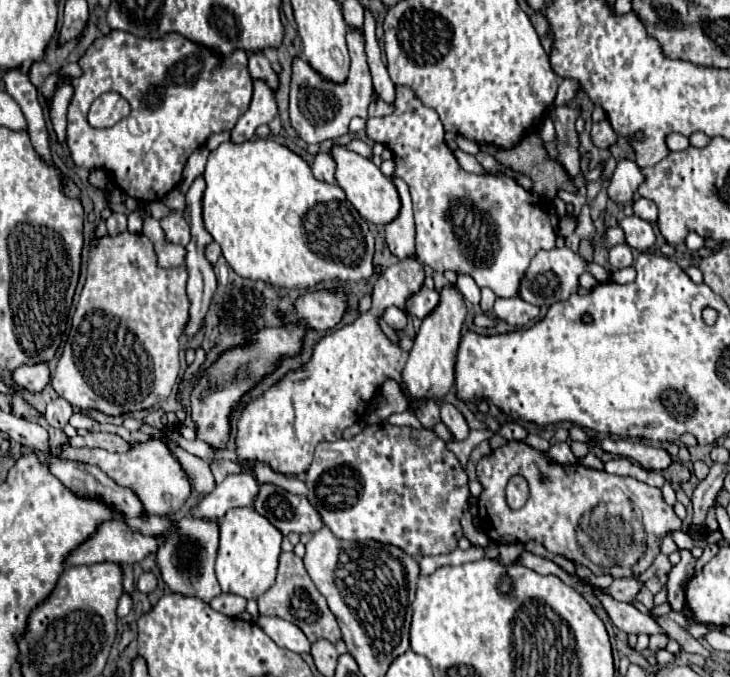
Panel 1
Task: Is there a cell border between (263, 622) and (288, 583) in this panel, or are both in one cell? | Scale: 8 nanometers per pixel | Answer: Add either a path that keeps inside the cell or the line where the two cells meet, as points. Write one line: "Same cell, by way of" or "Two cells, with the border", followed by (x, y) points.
Two cells, with the border (260, 615), (280, 617), (285, 619), (285, 621), (290, 621), (305, 633), (307, 639), (312, 644)

